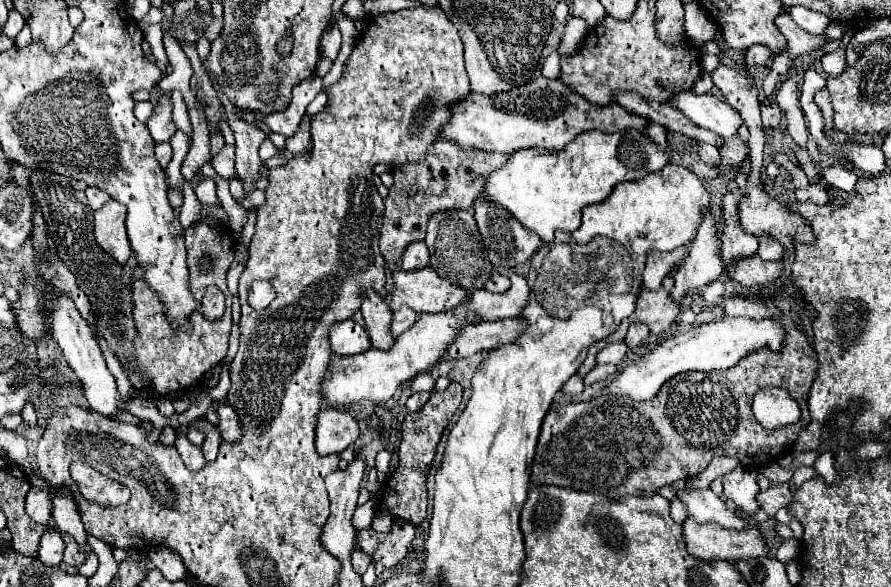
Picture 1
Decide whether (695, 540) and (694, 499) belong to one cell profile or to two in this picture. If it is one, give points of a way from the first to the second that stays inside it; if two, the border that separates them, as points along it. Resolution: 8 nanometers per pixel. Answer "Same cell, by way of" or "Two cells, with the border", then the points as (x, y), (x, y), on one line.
Two cells, with the border (687, 516), (691, 516), (700, 524), (716, 522), (716, 524), (730, 530), (744, 531), (748, 528)

